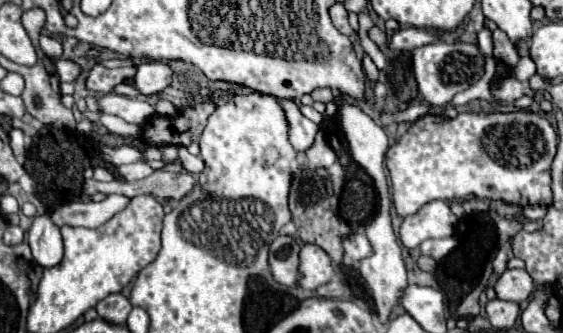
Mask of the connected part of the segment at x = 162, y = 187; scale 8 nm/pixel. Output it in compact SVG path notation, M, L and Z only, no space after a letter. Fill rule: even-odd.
M156 169L144 181L130 183L130 195L136 197L136 195L150 193L156 199L180 201L186 193L190 193L190 189L194 189L194 185L196 185L196 179L188 171L174 173L174 171L166 171L166 169Z

